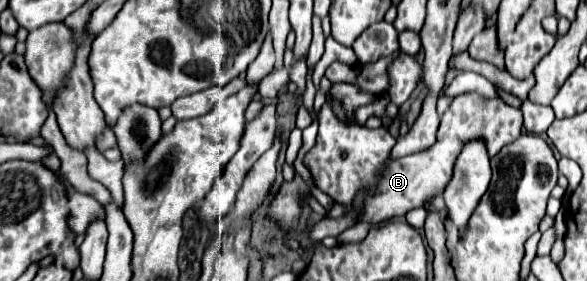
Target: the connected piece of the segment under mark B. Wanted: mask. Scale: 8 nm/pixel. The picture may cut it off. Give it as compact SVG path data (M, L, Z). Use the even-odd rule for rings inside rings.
M331 84L329 100L319 110L319 132L315 146L303 156L303 164L309 168L315 186L323 190L335 204L341 204L345 208L345 214L353 210L355 196L363 192L365 210L361 212L357 222L367 224L369 228L375 228L379 222L405 216L411 208L419 208L427 200L441 194L447 182L451 180L455 158L465 142L473 138L483 138L489 144L489 156L493 158L505 144L517 140L523 128L523 116L519 108L509 106L501 98L489 99L469 92L455 96L451 106L443 114L435 146L421 154L389 160L396 139L383 128L369 130L367 126L359 126L353 118L355 110L365 104L371 104L373 98L373 94L359 90L359 86L355 84ZM335 102L339 102L345 110L347 122L337 118L333 106ZM341 152L347 152L347 158L341 158Z

